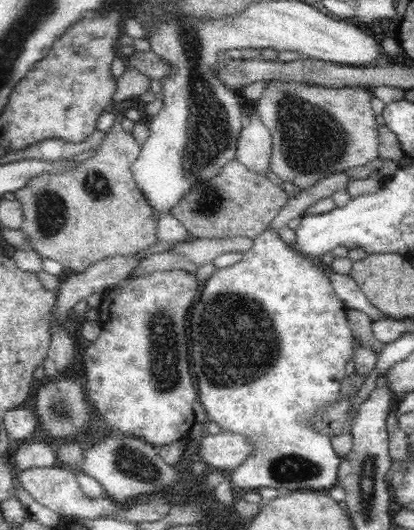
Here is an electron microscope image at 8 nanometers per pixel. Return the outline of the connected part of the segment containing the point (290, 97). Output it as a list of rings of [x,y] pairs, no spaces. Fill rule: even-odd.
[[[266,81],[267,88],[256,101],[256,110],[272,139],[270,168],[281,182],[292,182],[300,190],[306,190],[328,178],[330,174],[346,172],[348,169],[364,166],[379,157],[381,143],[380,127],[370,101],[372,93],[361,87],[322,88],[310,82]]]

